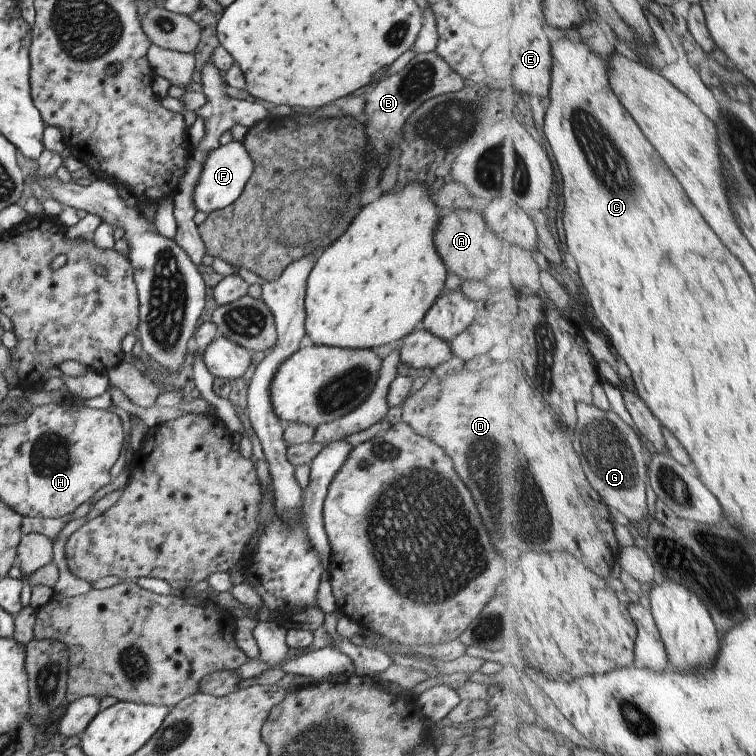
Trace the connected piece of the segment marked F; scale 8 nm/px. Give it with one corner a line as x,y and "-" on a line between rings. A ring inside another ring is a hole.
231,141
227,142
227,144
221,144
221,146
217,145
217,148
209,150
205,160
203,160
201,174
199,174
197,182
195,182
193,194
191,194
193,208
197,212
205,212
205,214
209,215
230,206
239,198
239,194
241,194
245,182
249,180
253,170
254,163
242,142

